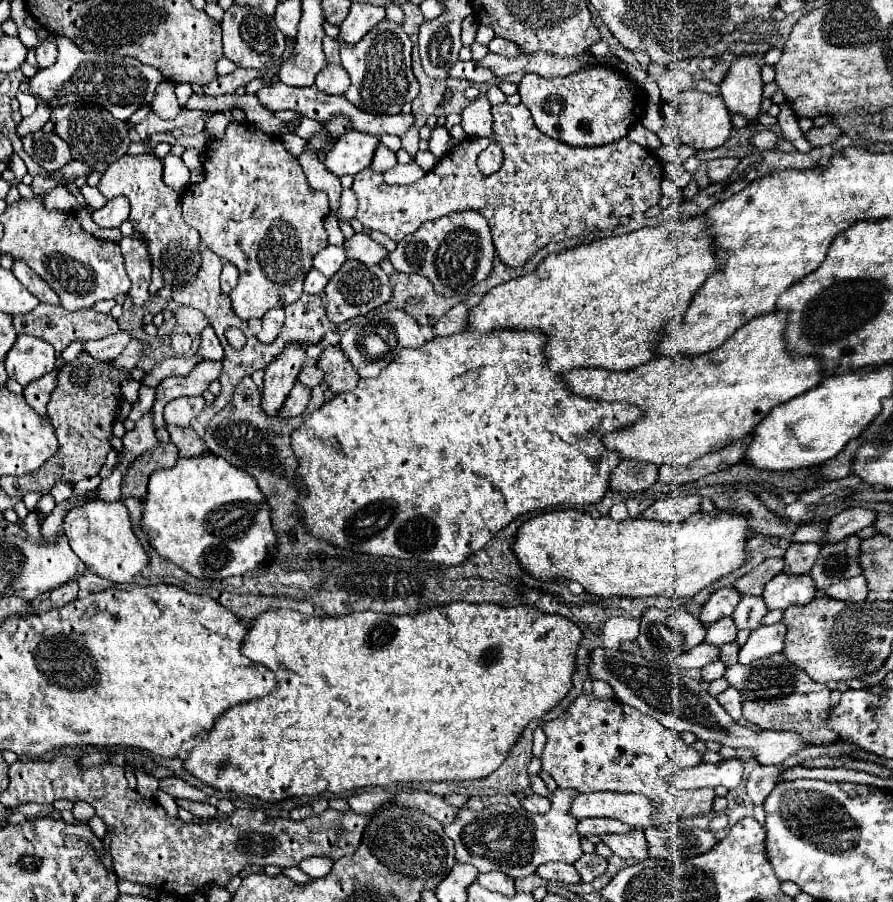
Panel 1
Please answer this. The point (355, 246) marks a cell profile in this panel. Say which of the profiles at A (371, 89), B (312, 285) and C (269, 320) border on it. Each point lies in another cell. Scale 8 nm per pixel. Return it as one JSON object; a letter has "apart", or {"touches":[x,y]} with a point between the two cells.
{"A":"apart","B":"apart","C":"apart"}

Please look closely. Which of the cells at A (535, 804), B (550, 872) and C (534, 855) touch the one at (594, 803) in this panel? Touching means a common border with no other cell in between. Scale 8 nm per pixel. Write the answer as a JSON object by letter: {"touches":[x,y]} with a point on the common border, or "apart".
{"A":"apart","B":"apart","C":{"touches":[570,807]}}

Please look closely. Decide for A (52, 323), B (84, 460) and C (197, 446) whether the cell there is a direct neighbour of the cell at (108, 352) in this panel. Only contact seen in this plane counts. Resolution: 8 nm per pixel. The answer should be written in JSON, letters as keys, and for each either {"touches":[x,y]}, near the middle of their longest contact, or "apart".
{"A":{"touches":[102,338]},"B":{"touches":[95,358]},"C":"apart"}

